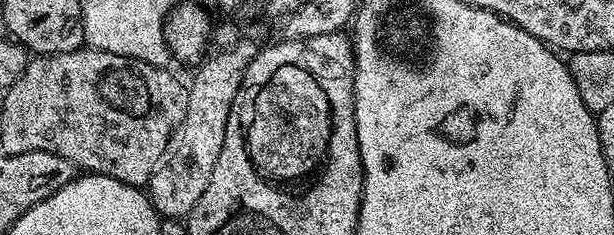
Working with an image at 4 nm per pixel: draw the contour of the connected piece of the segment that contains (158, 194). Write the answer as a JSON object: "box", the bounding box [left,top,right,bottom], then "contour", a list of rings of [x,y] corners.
{"box":[147,39,259,218],"contour":[[[241,39],[236,45],[222,48],[213,58],[210,56],[196,66],[197,74],[193,82],[187,85],[189,98],[185,121],[169,140],[161,163],[155,167],[147,186],[147,196],[162,218],[188,218],[195,203],[199,203],[199,195],[203,195],[211,179],[211,171],[215,171],[219,151],[223,151],[223,139],[227,135],[227,119],[231,115],[233,100],[235,95],[239,95],[239,87],[250,59],[258,52],[259,45]]]}

